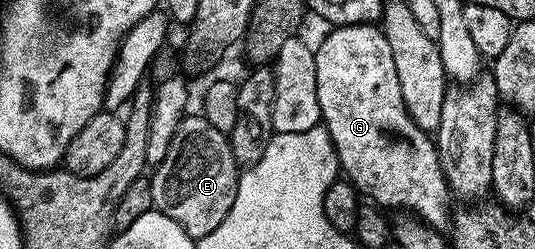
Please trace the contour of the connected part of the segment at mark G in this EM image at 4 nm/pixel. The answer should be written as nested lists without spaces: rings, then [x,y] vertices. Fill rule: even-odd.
[[[375,23],[371,24],[341,24],[331,29],[332,33],[321,42],[320,48],[315,49],[316,54],[316,89],[318,90],[318,106],[320,119],[325,130],[330,134],[332,144],[336,147],[336,157],[340,160],[343,175],[351,180],[353,186],[361,197],[367,198],[371,203],[381,209],[409,208],[409,213],[415,214],[427,227],[433,230],[447,229],[450,224],[450,211],[447,204],[450,201],[450,189],[444,181],[444,171],[440,165],[440,153],[437,152],[433,137],[423,132],[408,116],[406,106],[402,102],[402,86],[398,86],[398,70],[394,70],[394,54],[390,50],[390,42],[386,42],[383,31]]]

